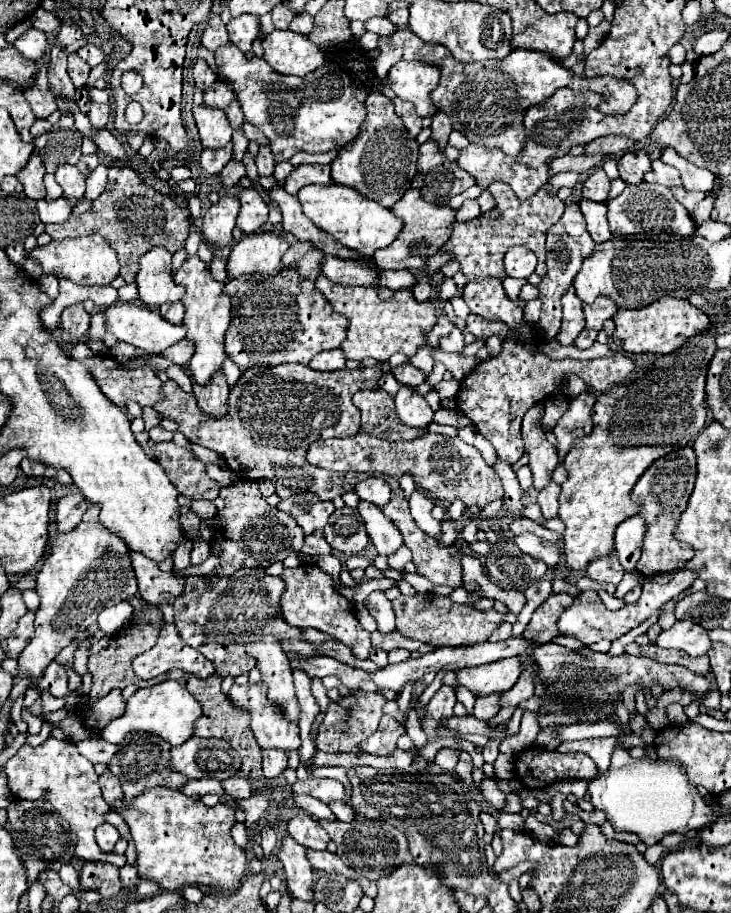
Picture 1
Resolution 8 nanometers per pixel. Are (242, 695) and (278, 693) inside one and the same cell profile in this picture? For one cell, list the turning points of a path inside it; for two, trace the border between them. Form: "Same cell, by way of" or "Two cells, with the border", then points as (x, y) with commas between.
Two cells, with the border (261, 681), (265, 684), (269, 701), (272, 701), (273, 705), (281, 709), (281, 713), (287, 719), (298, 722)

